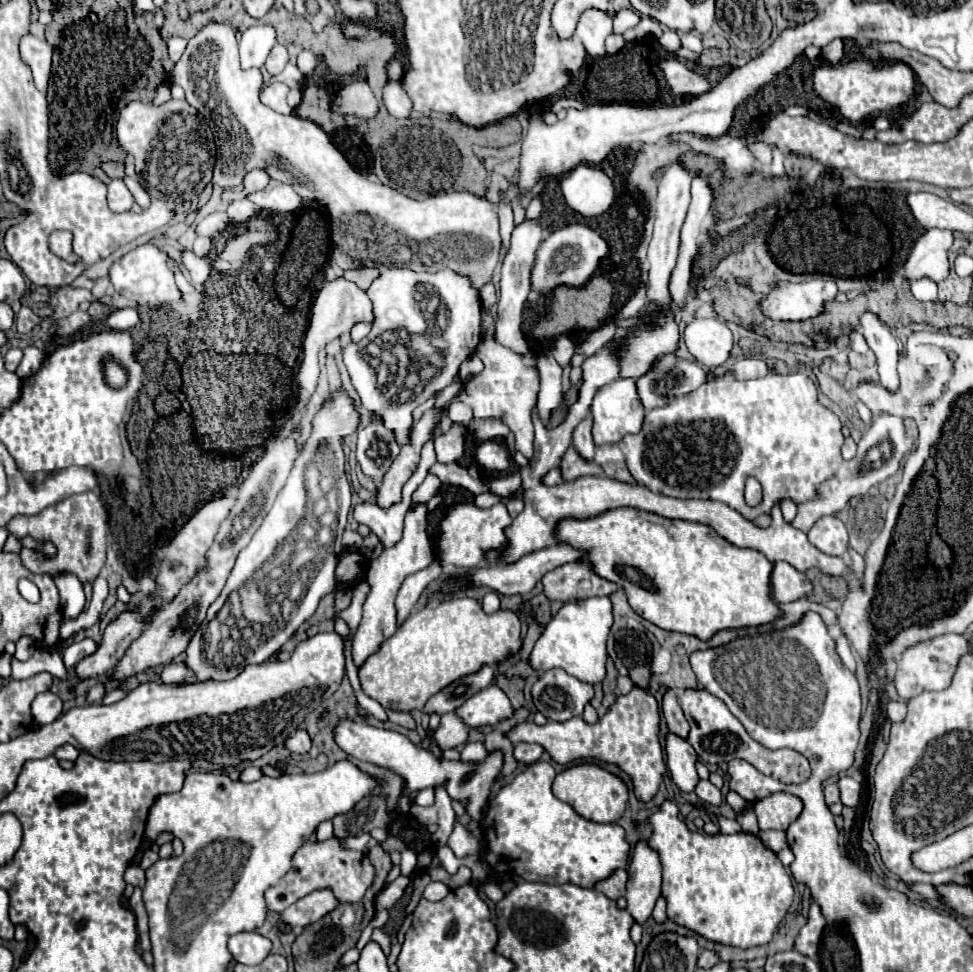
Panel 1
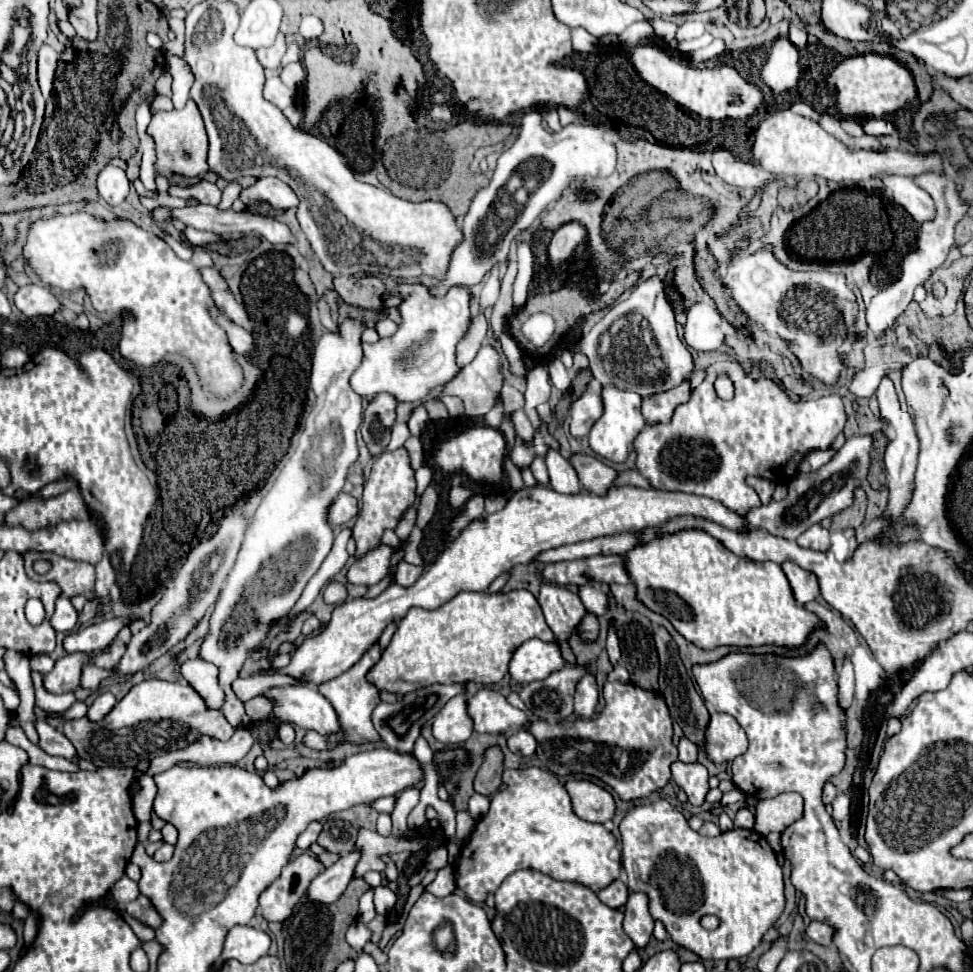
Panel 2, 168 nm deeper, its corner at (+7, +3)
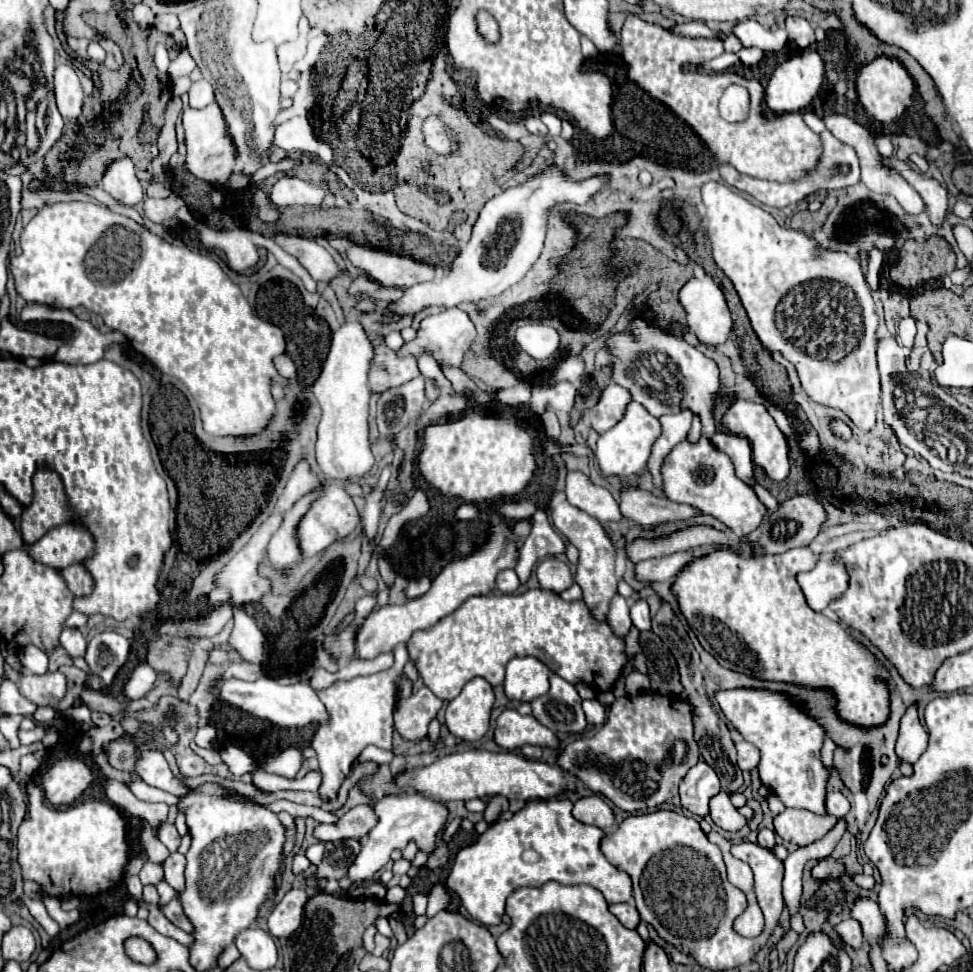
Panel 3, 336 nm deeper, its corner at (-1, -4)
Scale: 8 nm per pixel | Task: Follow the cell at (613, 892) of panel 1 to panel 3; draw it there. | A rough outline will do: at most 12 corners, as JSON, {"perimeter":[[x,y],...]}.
{"perimeter":[[612,904],[610,912],[628,930],[640,924],[638,910],[632,904]]}

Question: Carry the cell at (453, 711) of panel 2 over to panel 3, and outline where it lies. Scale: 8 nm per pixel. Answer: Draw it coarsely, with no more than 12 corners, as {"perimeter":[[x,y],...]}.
{"perimeter":[[472,678],[446,708],[448,730],[468,742],[490,728],[494,690]]}

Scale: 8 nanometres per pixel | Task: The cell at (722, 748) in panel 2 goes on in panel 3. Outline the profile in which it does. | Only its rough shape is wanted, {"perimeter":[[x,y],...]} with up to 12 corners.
{"perimeter":[[736,744],[738,766],[744,772],[758,764],[758,748]]}

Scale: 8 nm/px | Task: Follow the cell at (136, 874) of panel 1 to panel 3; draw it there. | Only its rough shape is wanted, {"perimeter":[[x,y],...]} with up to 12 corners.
{"perimeter":[[146,862],[140,870],[142,884],[158,884],[164,878],[160,864]]}

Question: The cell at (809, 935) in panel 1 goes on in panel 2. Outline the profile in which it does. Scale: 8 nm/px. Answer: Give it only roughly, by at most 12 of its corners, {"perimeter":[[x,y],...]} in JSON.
{"perimeter":[[812,921],[806,935],[818,945],[830,945],[832,929],[826,923]]}

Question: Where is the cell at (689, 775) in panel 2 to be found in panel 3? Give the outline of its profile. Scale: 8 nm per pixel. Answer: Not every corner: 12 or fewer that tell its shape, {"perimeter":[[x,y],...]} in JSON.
{"perimeter":[[726,792],[710,800],[710,818],[726,832],[738,832],[746,818]]}

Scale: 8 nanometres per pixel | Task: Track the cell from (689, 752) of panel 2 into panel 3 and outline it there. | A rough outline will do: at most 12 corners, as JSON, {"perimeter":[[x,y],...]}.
{"perimeter":[[704,760],[680,784],[682,806],[700,818],[720,780]]}

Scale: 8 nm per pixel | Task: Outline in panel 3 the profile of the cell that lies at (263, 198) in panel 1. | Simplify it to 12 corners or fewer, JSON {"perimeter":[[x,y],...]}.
{"perimeter":[[284,176],[274,184],[276,206],[320,206],[326,182]]}

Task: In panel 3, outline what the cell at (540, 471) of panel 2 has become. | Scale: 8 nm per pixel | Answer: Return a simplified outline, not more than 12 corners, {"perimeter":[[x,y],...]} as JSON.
{"perimeter":[[554,494],[554,528],[580,552],[574,580],[598,620],[616,594],[604,526]]}

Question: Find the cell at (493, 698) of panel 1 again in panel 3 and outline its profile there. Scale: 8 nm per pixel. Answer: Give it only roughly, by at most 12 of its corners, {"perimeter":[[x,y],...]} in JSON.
{"perimeter":[[504,710],[494,742],[506,750],[524,744],[560,748],[534,716]]}

